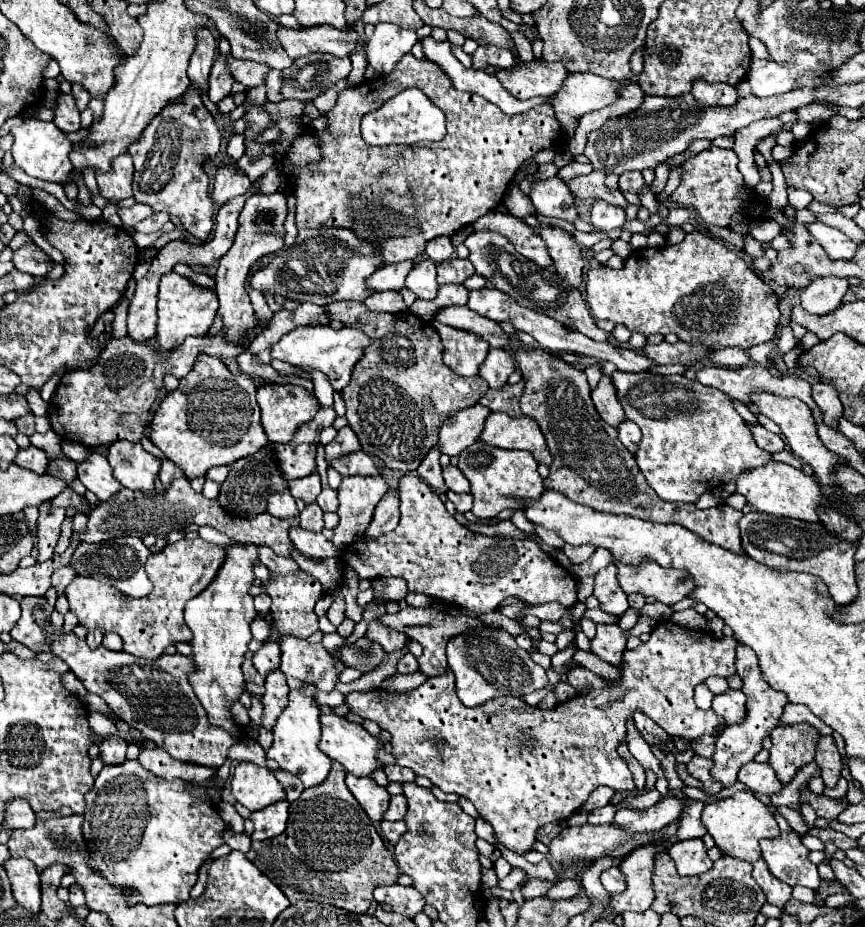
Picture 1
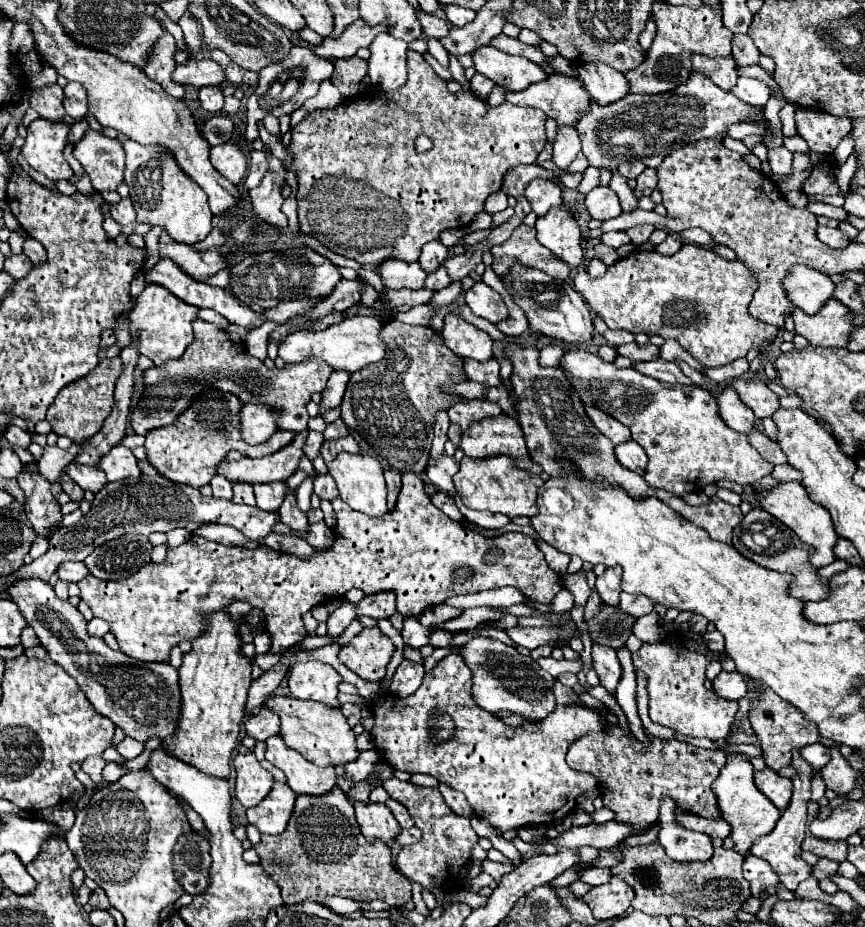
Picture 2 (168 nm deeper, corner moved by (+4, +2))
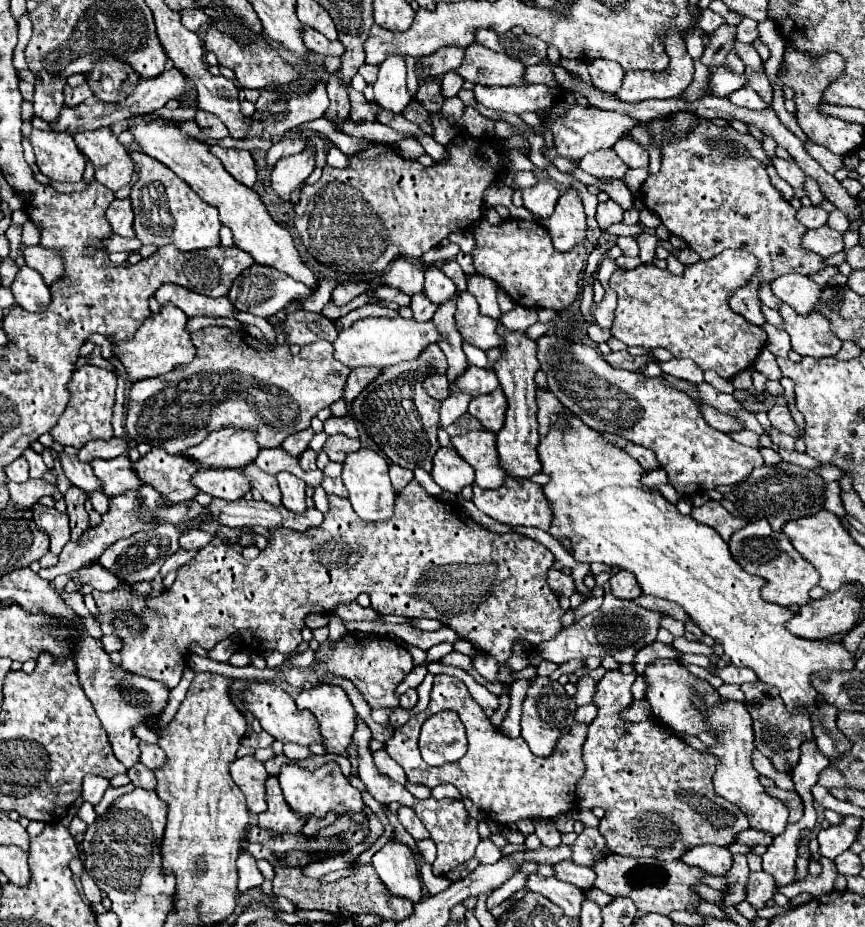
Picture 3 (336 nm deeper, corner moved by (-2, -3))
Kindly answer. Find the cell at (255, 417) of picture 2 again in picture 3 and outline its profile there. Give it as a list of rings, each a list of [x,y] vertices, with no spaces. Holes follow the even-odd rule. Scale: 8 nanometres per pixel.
[[[223,429],[211,433],[203,443],[181,453],[199,465],[199,469],[239,469],[255,461],[259,445],[253,431]]]

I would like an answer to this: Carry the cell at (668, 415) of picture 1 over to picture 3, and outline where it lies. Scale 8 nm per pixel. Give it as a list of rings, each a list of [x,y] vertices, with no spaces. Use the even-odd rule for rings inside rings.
[[[543,335],[537,339],[537,361],[541,365],[541,371],[547,375],[549,391],[563,403],[565,409],[569,409],[573,415],[577,415],[583,423],[599,433],[615,433],[635,445],[643,445],[655,451],[661,467],[671,479],[671,485],[681,497],[689,497],[705,489],[715,489],[719,485],[735,485],[743,481],[755,467],[763,465],[759,449],[739,445],[727,433],[709,427],[701,417],[701,411],[697,411],[697,401],[673,389],[661,377],[647,379],[641,373],[613,369],[609,363],[603,363],[603,357],[593,347],[571,343],[569,339],[563,339],[559,335]]]

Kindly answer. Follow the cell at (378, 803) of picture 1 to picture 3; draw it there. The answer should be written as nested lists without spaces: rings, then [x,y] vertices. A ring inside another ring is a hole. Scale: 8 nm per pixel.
[[[387,841],[387,845],[373,855],[373,867],[387,887],[389,895],[421,901],[421,875],[415,857],[401,841]]]

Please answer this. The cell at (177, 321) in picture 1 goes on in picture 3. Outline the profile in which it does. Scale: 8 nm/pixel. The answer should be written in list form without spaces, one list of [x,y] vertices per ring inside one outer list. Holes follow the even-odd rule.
[[[167,303],[167,307],[161,307],[159,313],[147,317],[131,339],[113,343],[111,351],[123,363],[127,371],[127,381],[137,383],[147,377],[159,377],[175,369],[177,365],[191,363],[191,359],[195,357],[195,347],[189,339],[189,333],[185,331],[185,325],[187,325],[187,315],[183,315],[183,311],[179,311],[175,305]]]

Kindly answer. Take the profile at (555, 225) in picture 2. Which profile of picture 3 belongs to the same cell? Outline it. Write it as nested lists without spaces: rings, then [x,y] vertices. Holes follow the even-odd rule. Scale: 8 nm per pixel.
[[[567,187],[559,197],[553,215],[543,219],[541,223],[549,229],[557,251],[569,251],[577,243],[583,243],[587,225],[583,201],[577,187]]]

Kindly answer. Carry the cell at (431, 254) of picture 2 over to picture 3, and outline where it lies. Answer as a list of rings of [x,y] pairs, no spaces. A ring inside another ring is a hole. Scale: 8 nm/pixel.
[[[429,267],[425,271],[425,287],[423,287],[423,295],[435,303],[435,305],[443,305],[445,301],[449,301],[455,295],[457,287],[455,283],[437,267]]]

